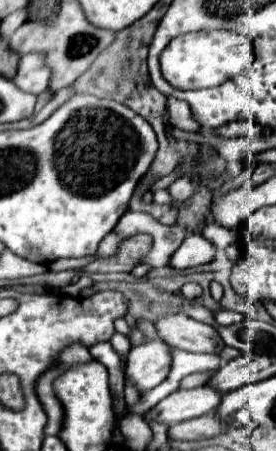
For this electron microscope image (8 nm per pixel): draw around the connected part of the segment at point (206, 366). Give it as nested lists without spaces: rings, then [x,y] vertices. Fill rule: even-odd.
[[[173,349],[173,365],[171,365],[169,377],[161,385],[157,385],[155,389],[147,391],[143,401],[137,403],[135,407],[127,409],[127,413],[143,415],[151,407],[155,407],[155,403],[165,399],[169,393],[177,391],[183,377],[187,377],[191,373],[199,373],[199,371],[217,371],[219,365],[221,365],[219,355],[211,355],[211,353],[205,353],[205,355],[203,353],[187,353],[187,351],[181,351],[181,349]]]

